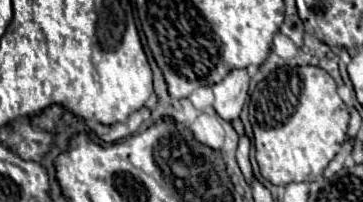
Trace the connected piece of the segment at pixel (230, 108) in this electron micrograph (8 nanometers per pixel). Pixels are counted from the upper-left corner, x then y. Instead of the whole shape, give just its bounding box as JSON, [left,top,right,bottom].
[214,69,248,123]

